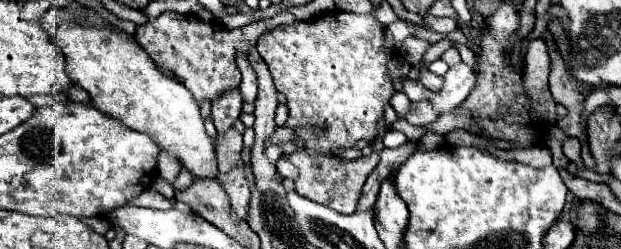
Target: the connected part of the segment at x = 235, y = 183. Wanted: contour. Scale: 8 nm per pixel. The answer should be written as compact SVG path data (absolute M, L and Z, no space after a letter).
M235 166L231 172L227 172L225 176L219 178L221 180L221 186L225 188L225 192L229 194L231 198L231 206L233 210L237 212L237 216L241 220L245 220L245 214L247 214L247 204L249 204L249 198L251 198L251 192L249 192L249 182L245 178L245 166Z

